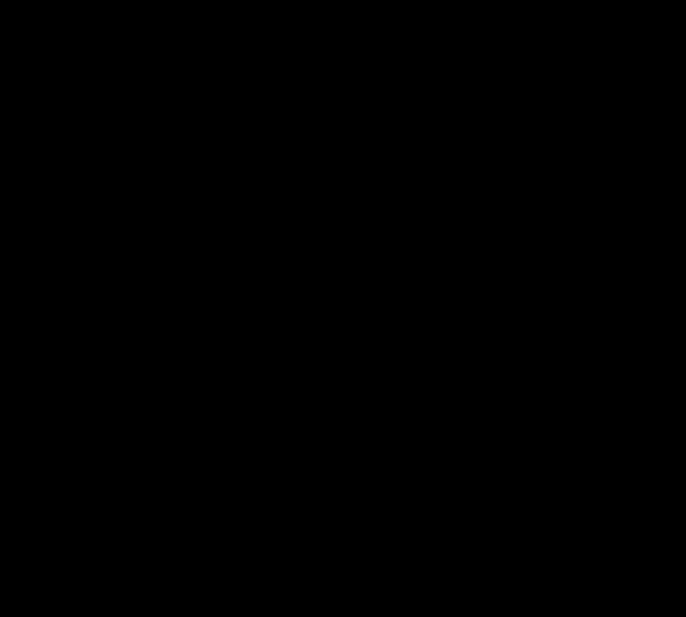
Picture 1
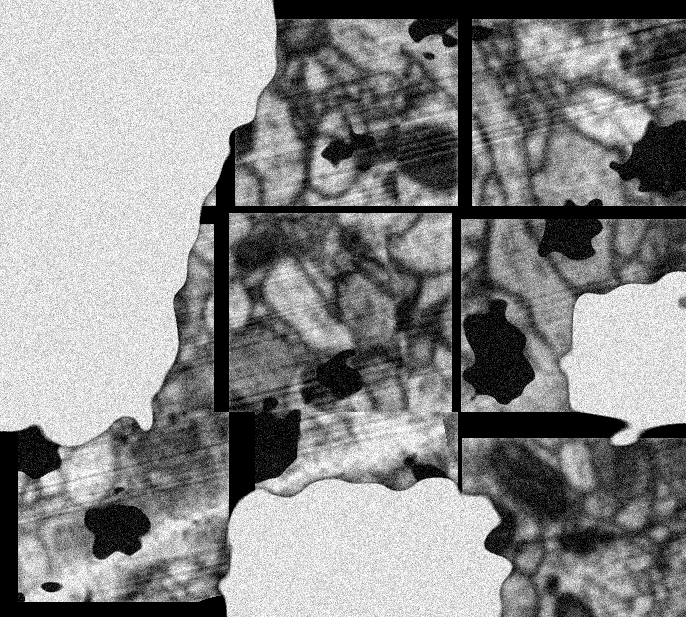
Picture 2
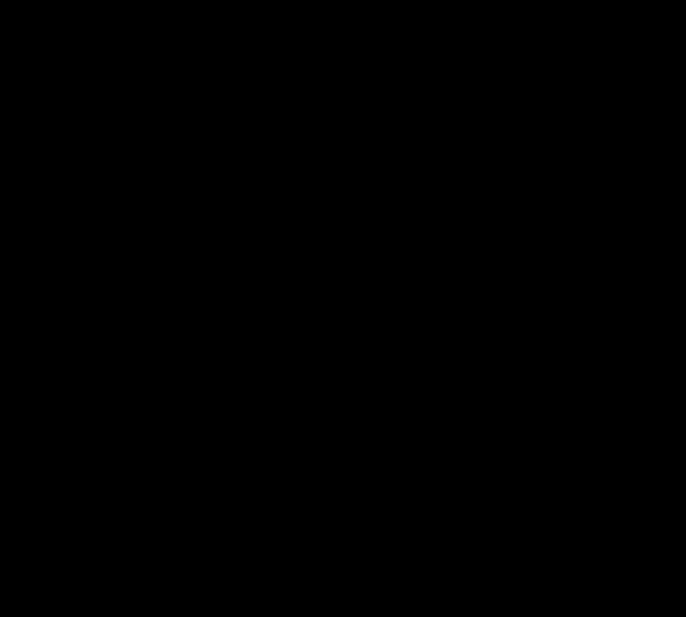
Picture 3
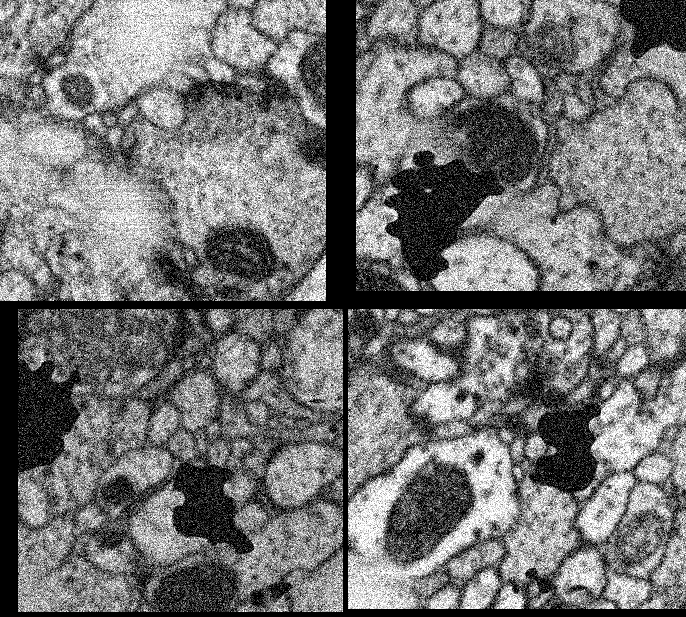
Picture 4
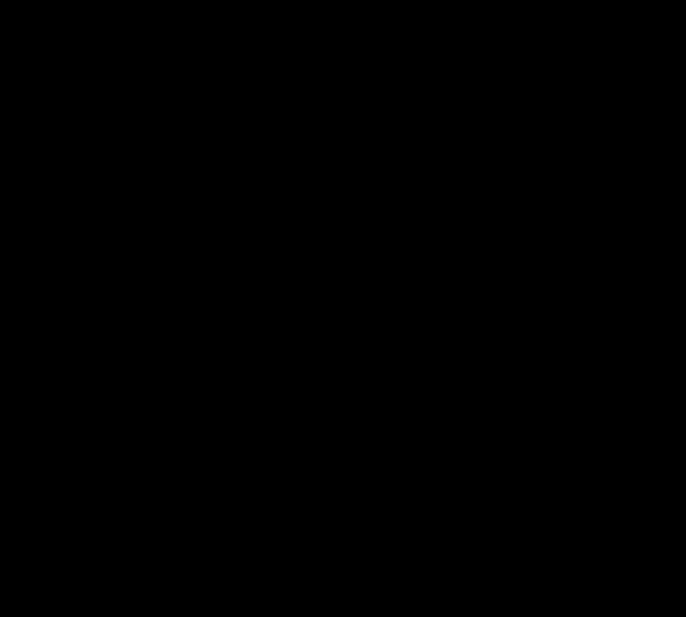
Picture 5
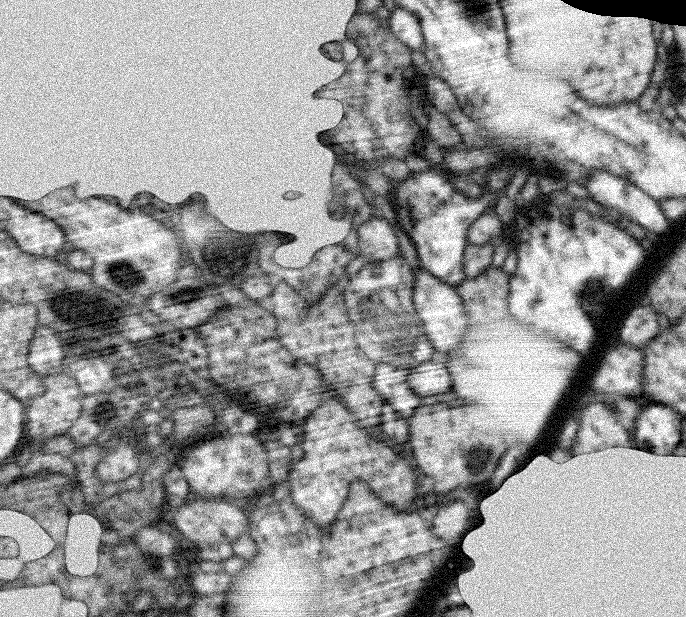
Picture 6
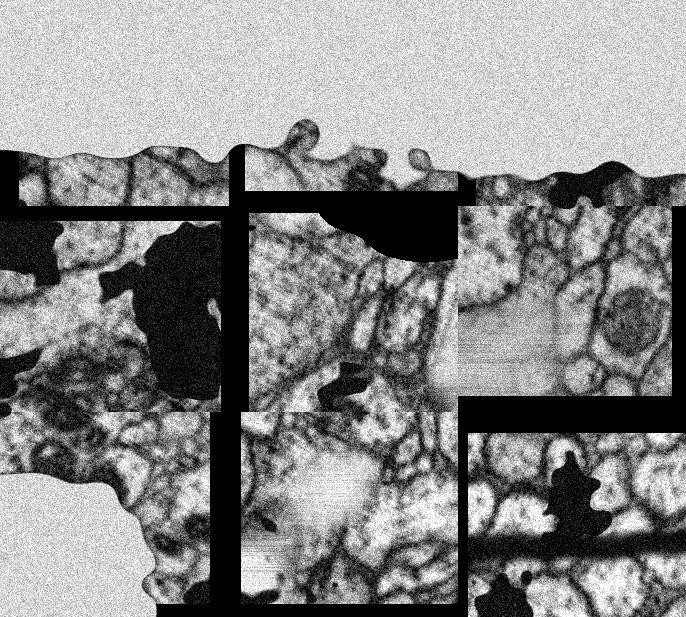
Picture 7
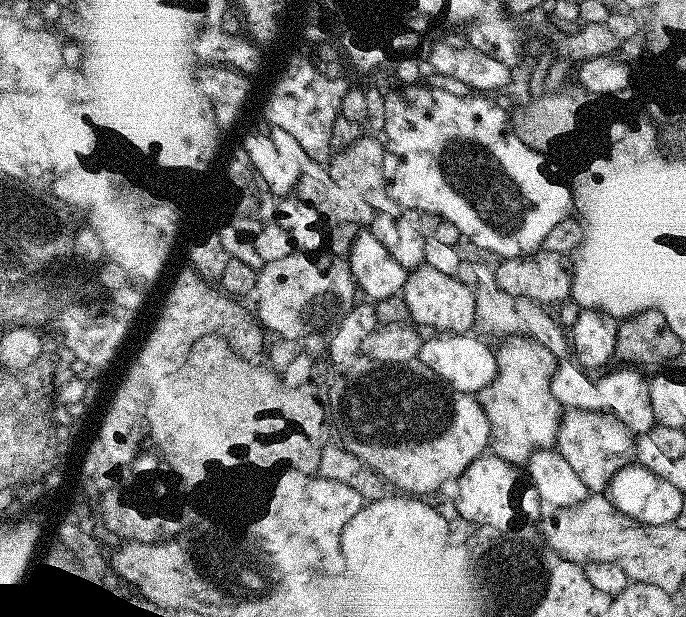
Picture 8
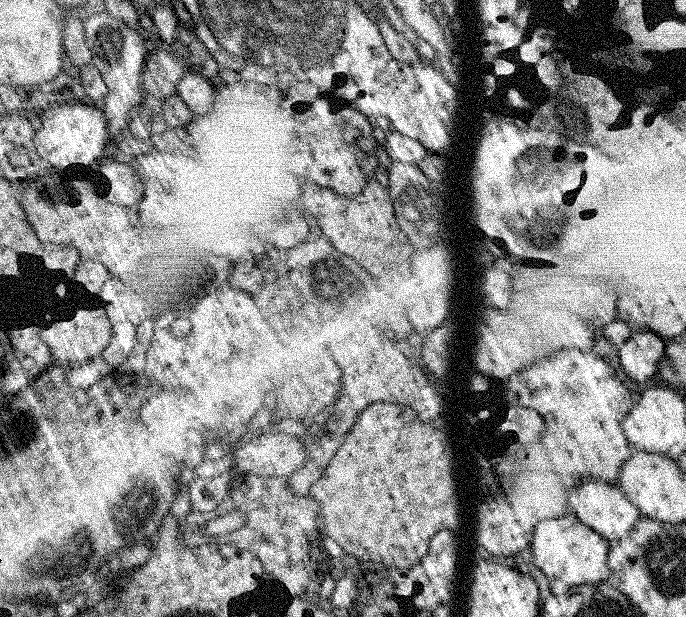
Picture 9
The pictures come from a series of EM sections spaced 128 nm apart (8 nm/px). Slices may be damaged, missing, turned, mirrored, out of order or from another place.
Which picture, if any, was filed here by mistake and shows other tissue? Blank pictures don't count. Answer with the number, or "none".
2

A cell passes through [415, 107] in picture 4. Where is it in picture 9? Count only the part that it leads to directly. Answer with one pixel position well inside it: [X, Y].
[522, 425]

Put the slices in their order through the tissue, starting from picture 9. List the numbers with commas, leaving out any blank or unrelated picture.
9, 4, 8, 6, 7

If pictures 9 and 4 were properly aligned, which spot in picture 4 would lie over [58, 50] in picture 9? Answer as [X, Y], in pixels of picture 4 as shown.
[300, 373]

